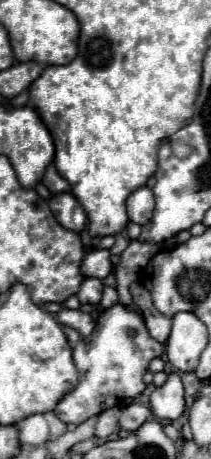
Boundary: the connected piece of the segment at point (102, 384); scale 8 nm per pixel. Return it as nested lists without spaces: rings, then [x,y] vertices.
[[[120,304],[104,310],[104,314],[96,322],[94,332],[82,338],[74,348],[74,364],[80,370],[82,378],[78,386],[72,392],[68,392],[64,400],[56,406],[56,416],[62,422],[82,424],[84,420],[98,416],[100,412],[112,406],[122,404],[124,398],[140,396],[146,388],[142,376],[148,370],[150,360],[158,356],[162,356],[162,344],[148,334],[144,320],[136,312]]]

